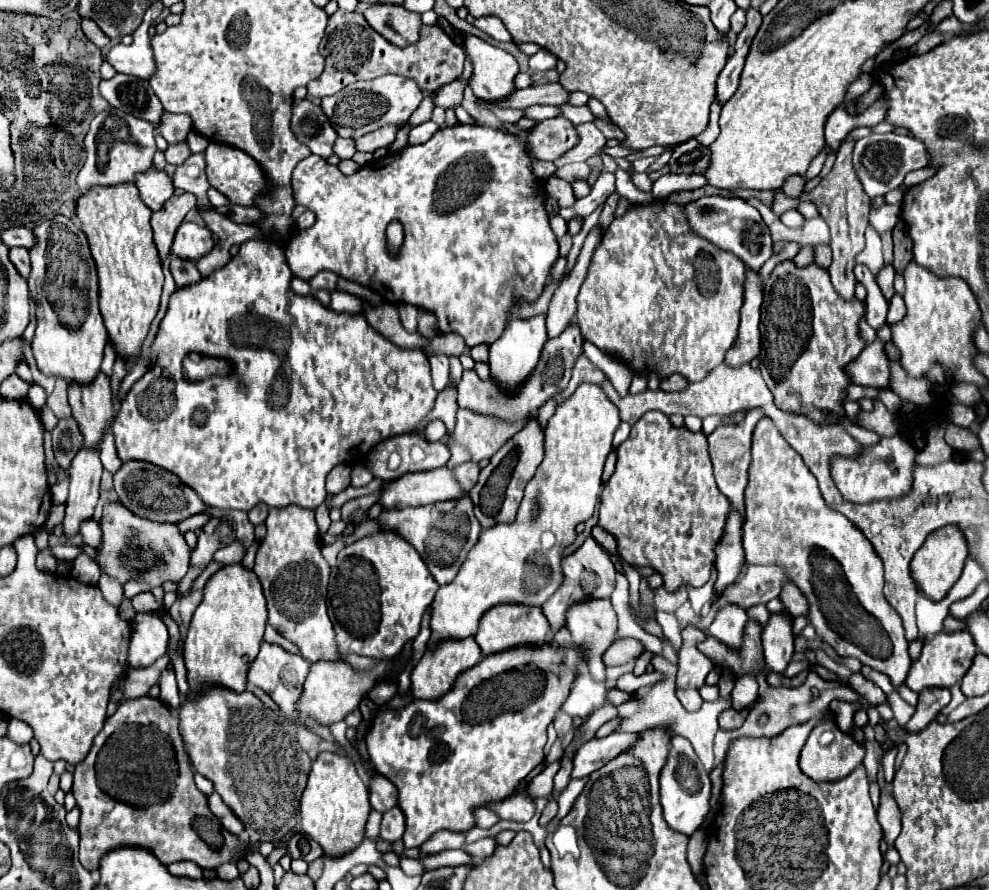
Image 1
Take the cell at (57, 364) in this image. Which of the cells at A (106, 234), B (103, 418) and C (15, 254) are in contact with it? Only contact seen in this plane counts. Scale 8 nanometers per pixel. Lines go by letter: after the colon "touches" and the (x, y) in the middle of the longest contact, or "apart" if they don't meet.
A: touches (97, 274)
B: touches (84, 384)
C: touches (29, 263)

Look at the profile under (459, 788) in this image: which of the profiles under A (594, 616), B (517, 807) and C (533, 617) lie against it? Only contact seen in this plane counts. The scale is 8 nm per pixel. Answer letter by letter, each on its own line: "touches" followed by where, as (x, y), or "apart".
A: touches (582, 651)
B: touches (498, 800)
C: touches (516, 646)

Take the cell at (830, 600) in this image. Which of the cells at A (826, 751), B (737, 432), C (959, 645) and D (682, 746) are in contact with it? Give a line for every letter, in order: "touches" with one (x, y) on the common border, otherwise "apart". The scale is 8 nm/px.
A: apart
B: touches (749, 464)
C: touches (908, 671)
D: apart

